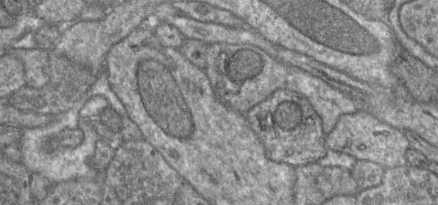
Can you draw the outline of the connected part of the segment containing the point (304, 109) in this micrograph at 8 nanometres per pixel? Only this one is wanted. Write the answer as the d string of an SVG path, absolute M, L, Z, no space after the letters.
M280 88L253 106L246 114L249 127L263 144L265 154L275 162L294 167L316 163L326 154L322 121L310 102L301 94Z

